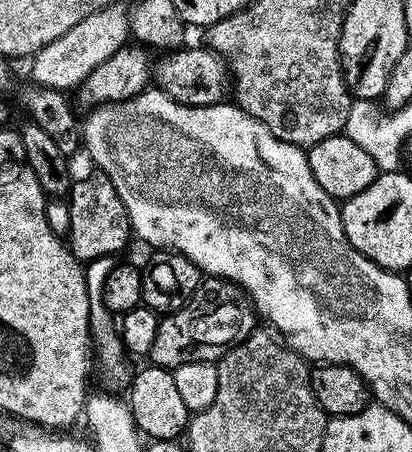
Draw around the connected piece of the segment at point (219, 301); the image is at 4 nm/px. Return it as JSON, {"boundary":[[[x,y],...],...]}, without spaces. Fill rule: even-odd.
{"boundary":[[[212,277],[202,278],[192,298],[158,322],[148,362],[155,367],[170,369],[188,363],[217,363],[229,352],[225,347],[227,341],[238,347],[245,339],[241,333],[241,311],[235,305],[235,299],[242,299],[244,295],[244,289],[235,283]]]}

